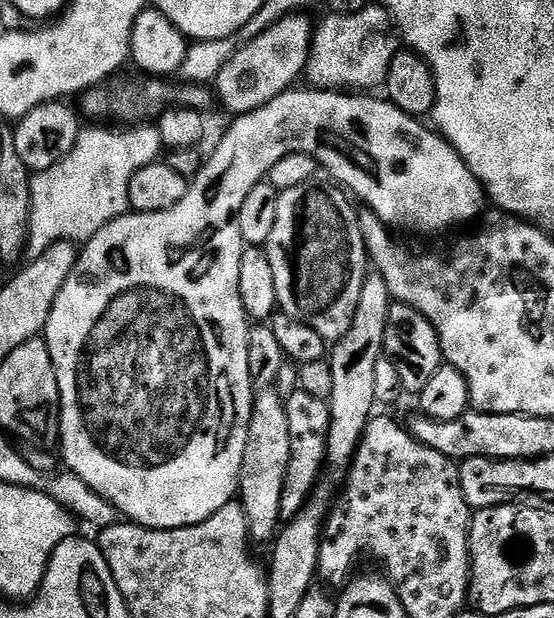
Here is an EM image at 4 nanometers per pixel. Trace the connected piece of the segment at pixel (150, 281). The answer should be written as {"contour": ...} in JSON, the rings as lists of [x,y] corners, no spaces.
{"contour":[[[304,86],[301,92],[296,91],[289,90],[278,94],[278,98],[266,102],[266,106],[245,116],[235,117],[231,121],[232,125],[225,130],[224,137],[217,142],[212,157],[209,160],[207,157],[200,165],[200,173],[191,177],[186,198],[182,198],[178,206],[162,210],[158,214],[137,212],[119,216],[116,220],[110,221],[105,228],[98,230],[98,234],[94,234],[94,238],[90,238],[87,244],[79,249],[74,270],[70,278],[66,278],[66,286],[62,286],[50,310],[50,318],[42,333],[42,339],[48,344],[50,358],[54,362],[58,378],[60,391],[58,448],[64,451],[63,467],[78,474],[78,478],[82,478],[86,486],[102,494],[102,498],[113,504],[121,517],[144,528],[194,526],[198,522],[206,522],[206,518],[218,514],[222,506],[237,499],[242,458],[246,454],[246,430],[250,426],[254,389],[248,357],[250,321],[242,306],[242,294],[238,294],[238,262],[242,262],[246,245],[238,230],[236,215],[238,210],[242,210],[242,202],[246,202],[246,194],[250,194],[254,186],[267,181],[269,170],[277,162],[282,162],[286,154],[295,152],[312,156],[323,171],[325,168],[337,180],[333,181],[341,189],[347,190],[357,201],[360,199],[367,211],[372,212],[381,222],[388,225],[389,229],[397,233],[417,232],[420,236],[432,236],[435,232],[444,232],[447,228],[468,224],[476,215],[479,217],[485,211],[486,193],[480,185],[480,180],[474,178],[470,166],[466,166],[466,162],[454,150],[454,146],[450,146],[448,140],[429,125],[428,129],[417,117],[398,110],[398,106],[394,106],[387,99],[375,100],[372,97],[375,95],[372,94],[345,94],[340,90],[317,90],[311,86]]]}

